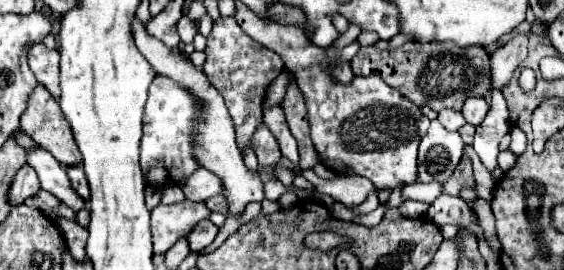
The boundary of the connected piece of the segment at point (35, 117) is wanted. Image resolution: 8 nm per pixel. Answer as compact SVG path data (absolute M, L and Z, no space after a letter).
M38 85L32 95L30 95L30 101L28 101L28 109L22 113L22 119L20 119L20 127L26 135L30 135L40 147L46 147L46 151L50 151L58 163L62 163L64 167L70 167L70 165L80 165L82 163L82 155L76 147L76 141L72 137L72 131L70 131L70 125L66 123L66 117L62 115L60 107L58 107L58 101L46 91L44 85Z

